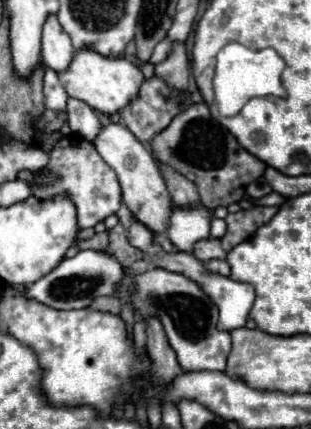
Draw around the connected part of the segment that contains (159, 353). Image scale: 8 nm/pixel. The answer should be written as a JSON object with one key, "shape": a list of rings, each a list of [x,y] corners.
{"shape":[[[149,316],[147,320],[147,354],[153,360],[153,376],[157,382],[171,382],[183,372],[175,358],[175,350],[165,336],[163,324],[155,316]]]}

